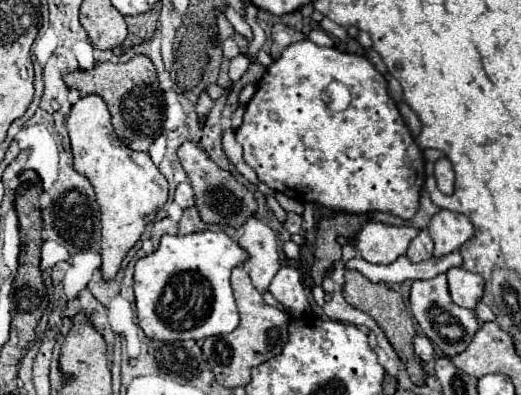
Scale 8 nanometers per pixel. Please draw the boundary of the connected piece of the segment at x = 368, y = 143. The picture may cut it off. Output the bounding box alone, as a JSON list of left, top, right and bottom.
[235,40,425,220]

